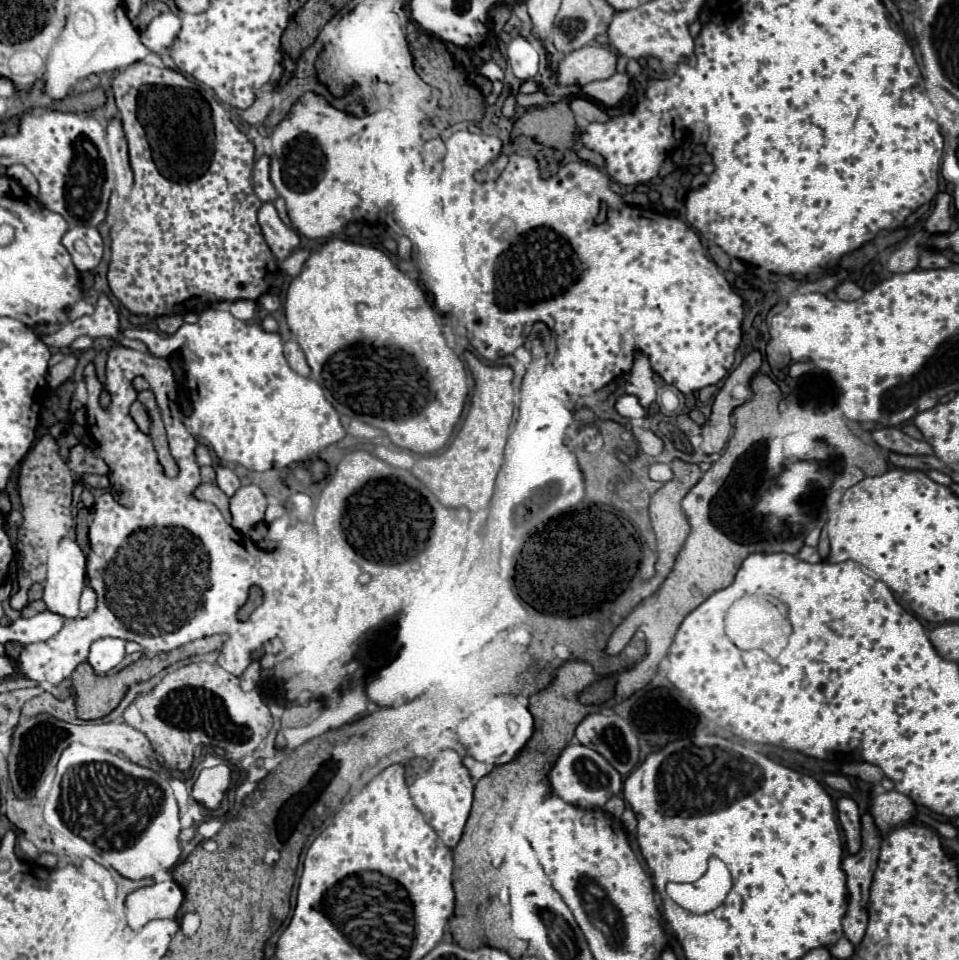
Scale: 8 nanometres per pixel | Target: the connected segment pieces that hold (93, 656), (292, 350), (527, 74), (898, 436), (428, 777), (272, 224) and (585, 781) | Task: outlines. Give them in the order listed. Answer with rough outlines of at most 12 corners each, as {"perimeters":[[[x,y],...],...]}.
{"perimeters":[[[107,637],[91,645],[87,663],[107,675],[125,657],[125,641]],[[291,339],[285,343],[285,359],[291,369],[309,377],[309,365],[301,347]],[[527,37],[505,47],[513,73],[531,81],[539,71],[539,51]],[[895,427],[879,431],[879,445],[901,455],[933,455],[929,443]],[[453,749],[409,787],[415,807],[453,849],[475,783]],[[273,203],[259,209],[259,225],[277,261],[299,245]],[[571,743],[549,781],[571,805],[603,807],[623,789],[597,751]]]}

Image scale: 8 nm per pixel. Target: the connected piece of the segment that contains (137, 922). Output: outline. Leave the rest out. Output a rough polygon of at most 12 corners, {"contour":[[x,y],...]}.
{"contour":[[175,879],[135,889],[125,901],[127,923],[177,915],[183,887]]}

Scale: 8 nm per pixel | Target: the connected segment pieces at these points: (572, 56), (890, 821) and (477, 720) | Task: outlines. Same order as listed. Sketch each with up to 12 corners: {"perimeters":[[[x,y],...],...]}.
{"perimeters":[[[589,45],[557,65],[559,85],[615,73],[615,53]],[[889,791],[875,797],[867,811],[879,833],[915,815],[907,795]],[[499,697],[459,725],[467,753],[511,763],[533,737],[531,711]]]}

